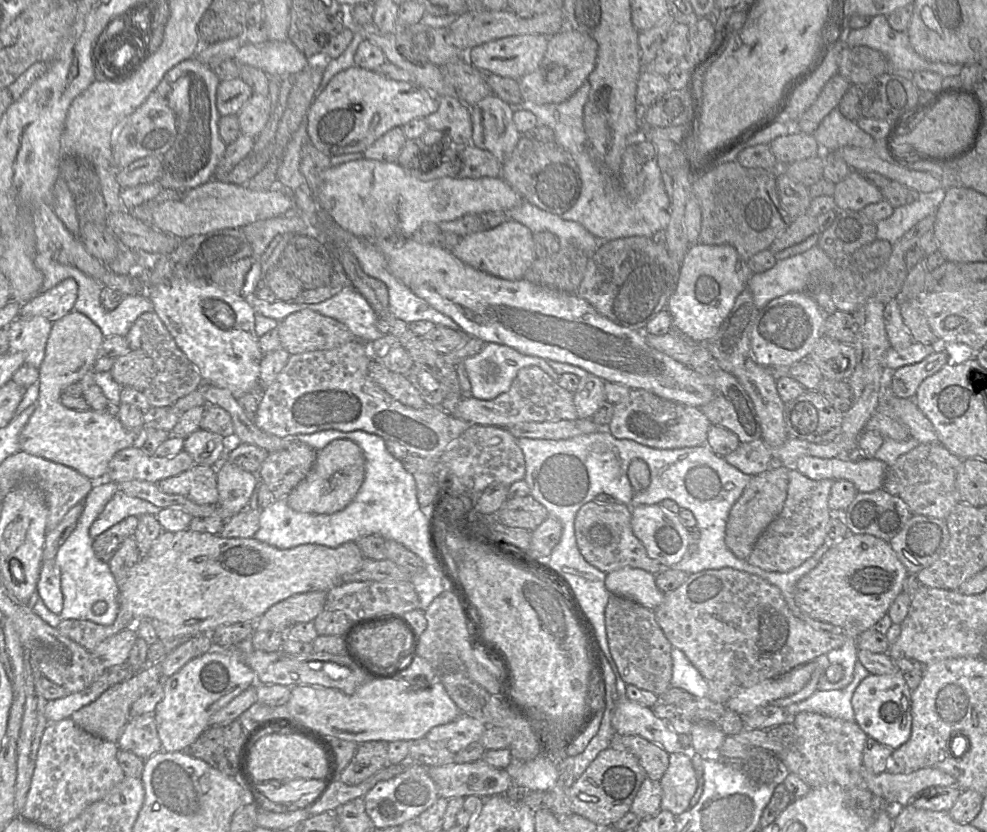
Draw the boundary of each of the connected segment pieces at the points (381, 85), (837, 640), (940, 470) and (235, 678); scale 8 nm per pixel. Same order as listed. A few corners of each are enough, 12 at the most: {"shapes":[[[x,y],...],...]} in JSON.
{"shapes":[[[353,65],[307,112],[330,157],[364,152],[438,108],[413,82]],[[690,574],[653,612],[724,705],[857,636],[778,587]],[[919,444],[882,487],[912,514],[945,520],[960,502],[962,459]],[[213,648],[162,681],[166,752],[256,683],[241,650]]]}

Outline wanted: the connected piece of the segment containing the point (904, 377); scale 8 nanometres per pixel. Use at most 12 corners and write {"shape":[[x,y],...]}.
{"shape":[[938,348],[921,362],[896,369],[886,391],[914,399],[920,384],[941,370]]}

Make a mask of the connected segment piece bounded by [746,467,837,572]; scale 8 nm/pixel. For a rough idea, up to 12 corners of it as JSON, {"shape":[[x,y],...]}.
{"shape":[[789,467],[783,508],[746,560],[787,572],[828,541],[834,481]]}

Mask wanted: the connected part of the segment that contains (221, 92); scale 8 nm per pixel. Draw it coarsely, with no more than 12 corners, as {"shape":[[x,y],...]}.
{"shape":[[240,77],[221,81],[221,116],[238,115],[253,93]]}

